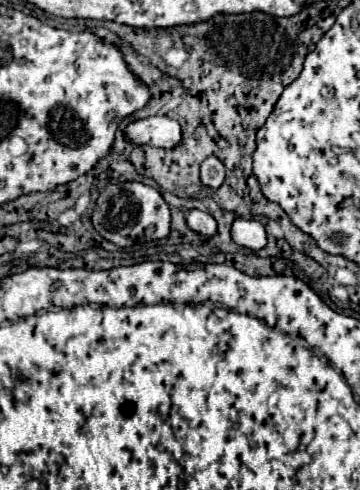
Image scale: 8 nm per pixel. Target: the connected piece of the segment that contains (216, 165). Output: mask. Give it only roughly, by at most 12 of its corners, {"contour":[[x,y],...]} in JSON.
{"contour":[[208,156],[200,168],[200,180],[208,188],[224,182],[224,166]]}

